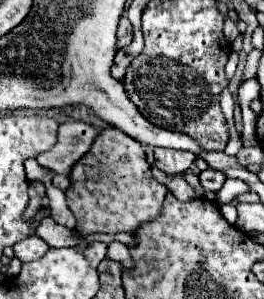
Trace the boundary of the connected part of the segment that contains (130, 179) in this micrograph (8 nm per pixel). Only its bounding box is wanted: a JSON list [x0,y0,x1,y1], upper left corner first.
[65,127,167,235]

